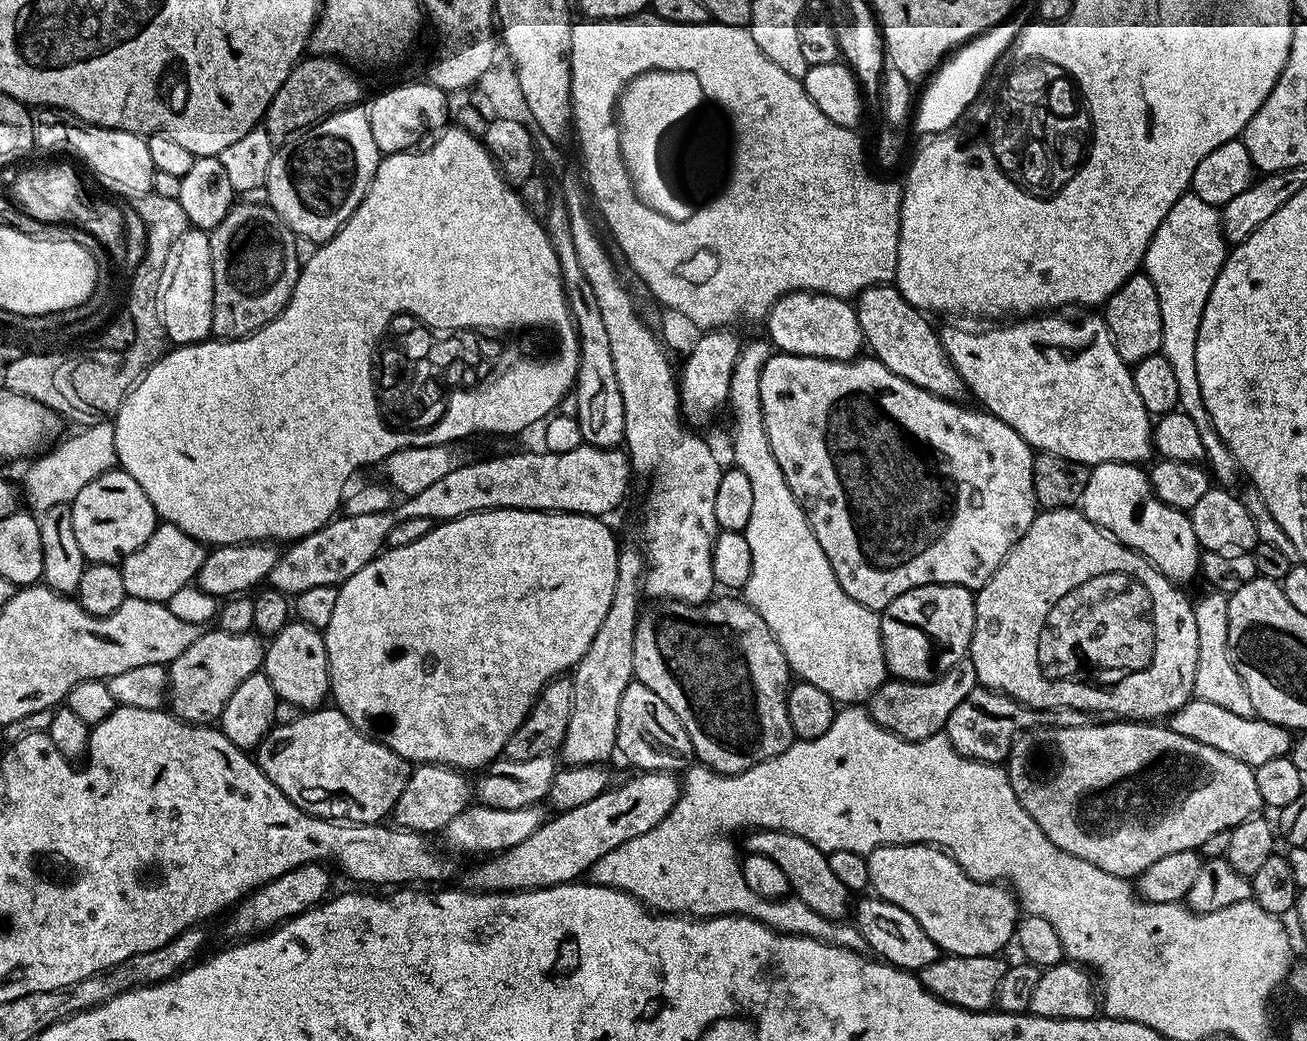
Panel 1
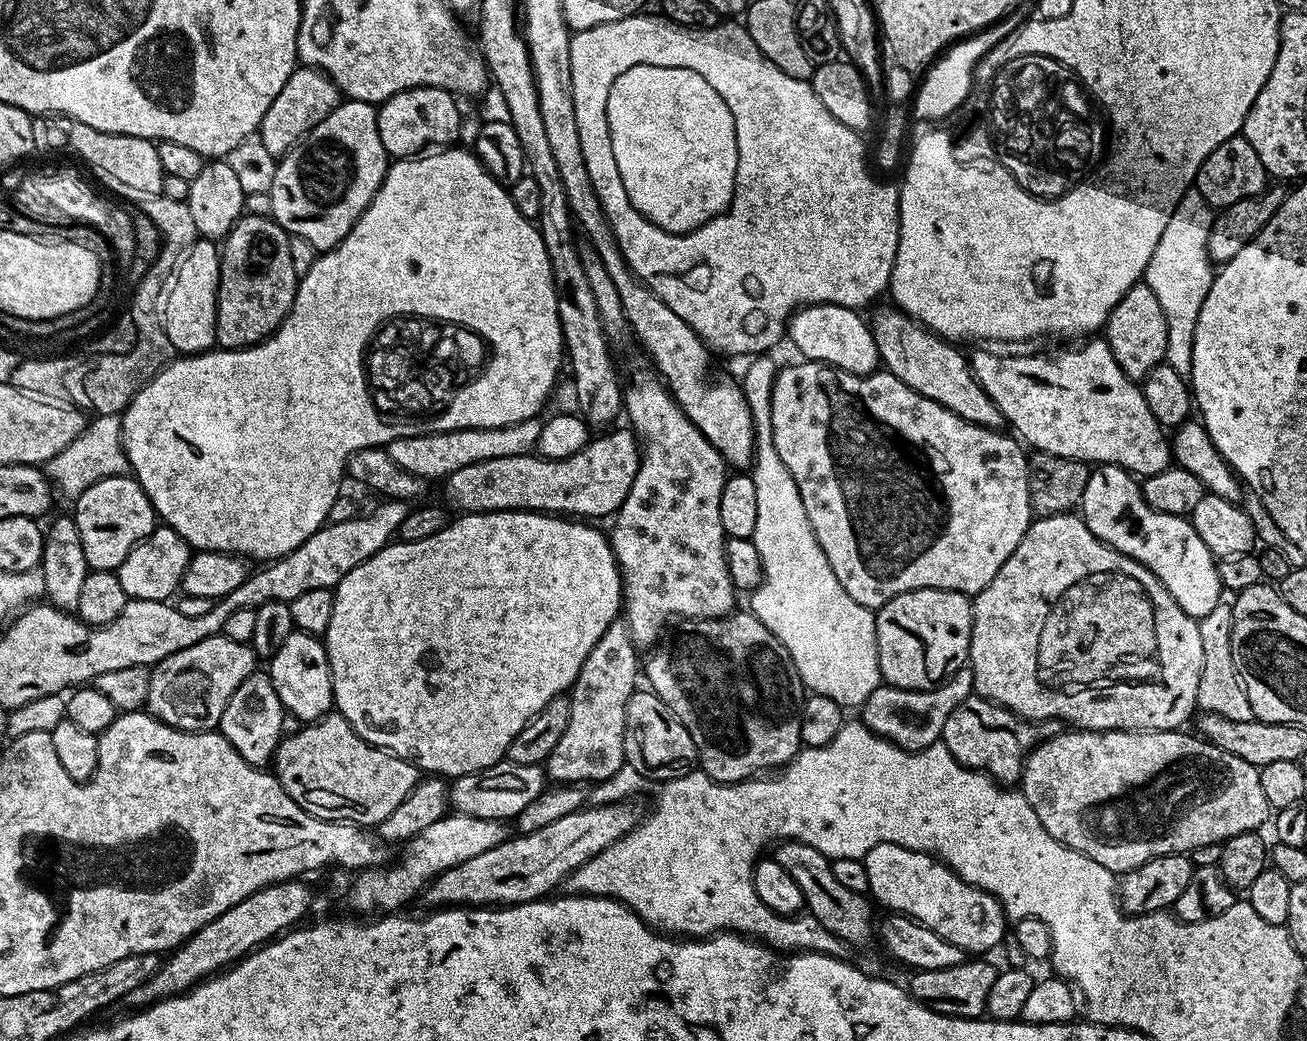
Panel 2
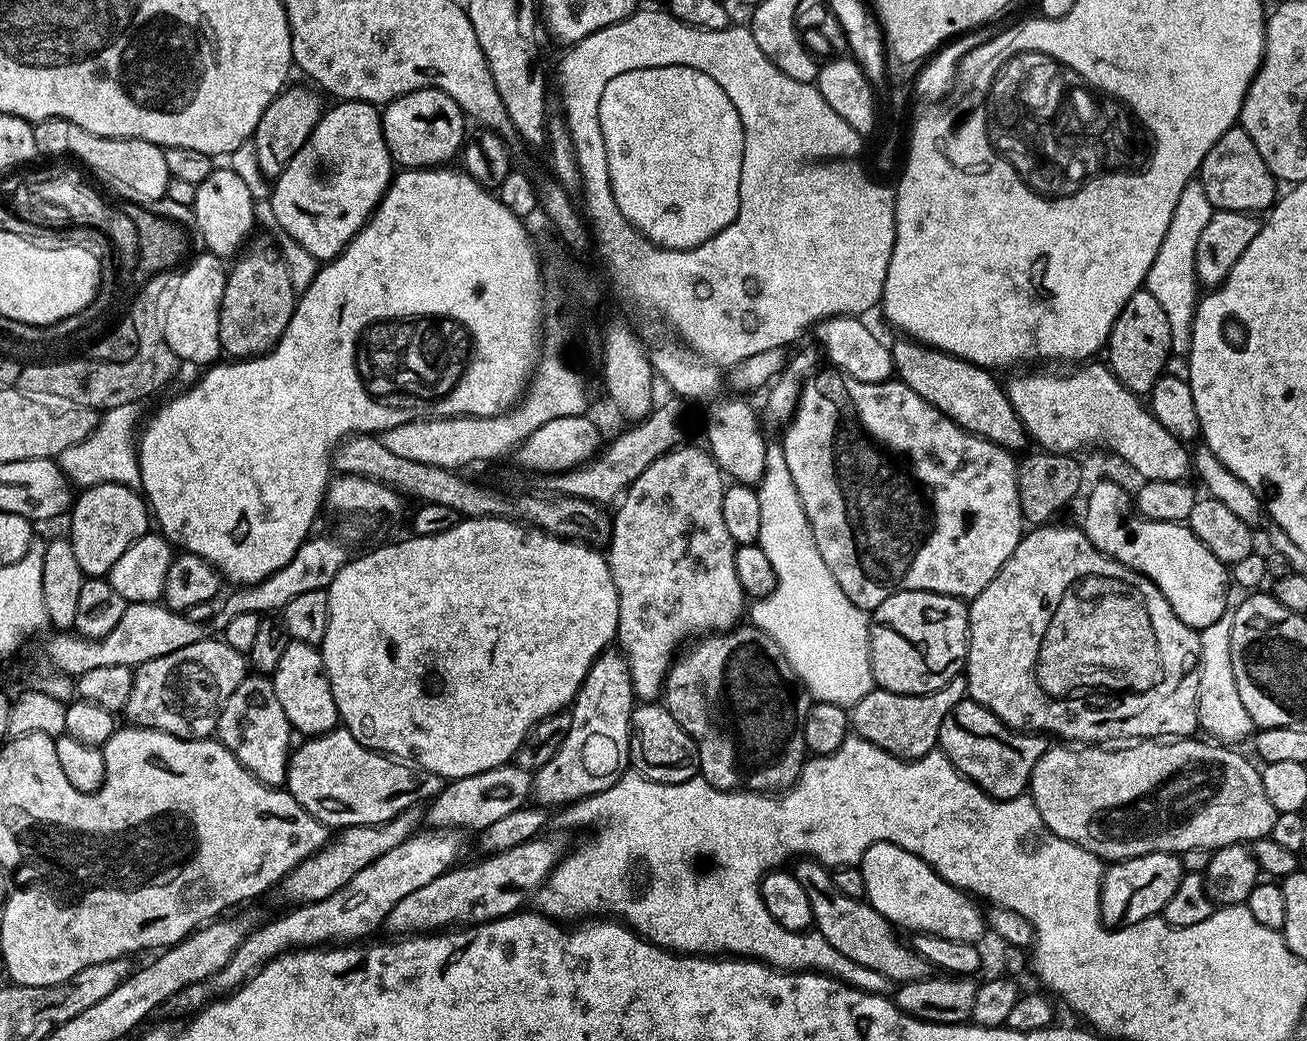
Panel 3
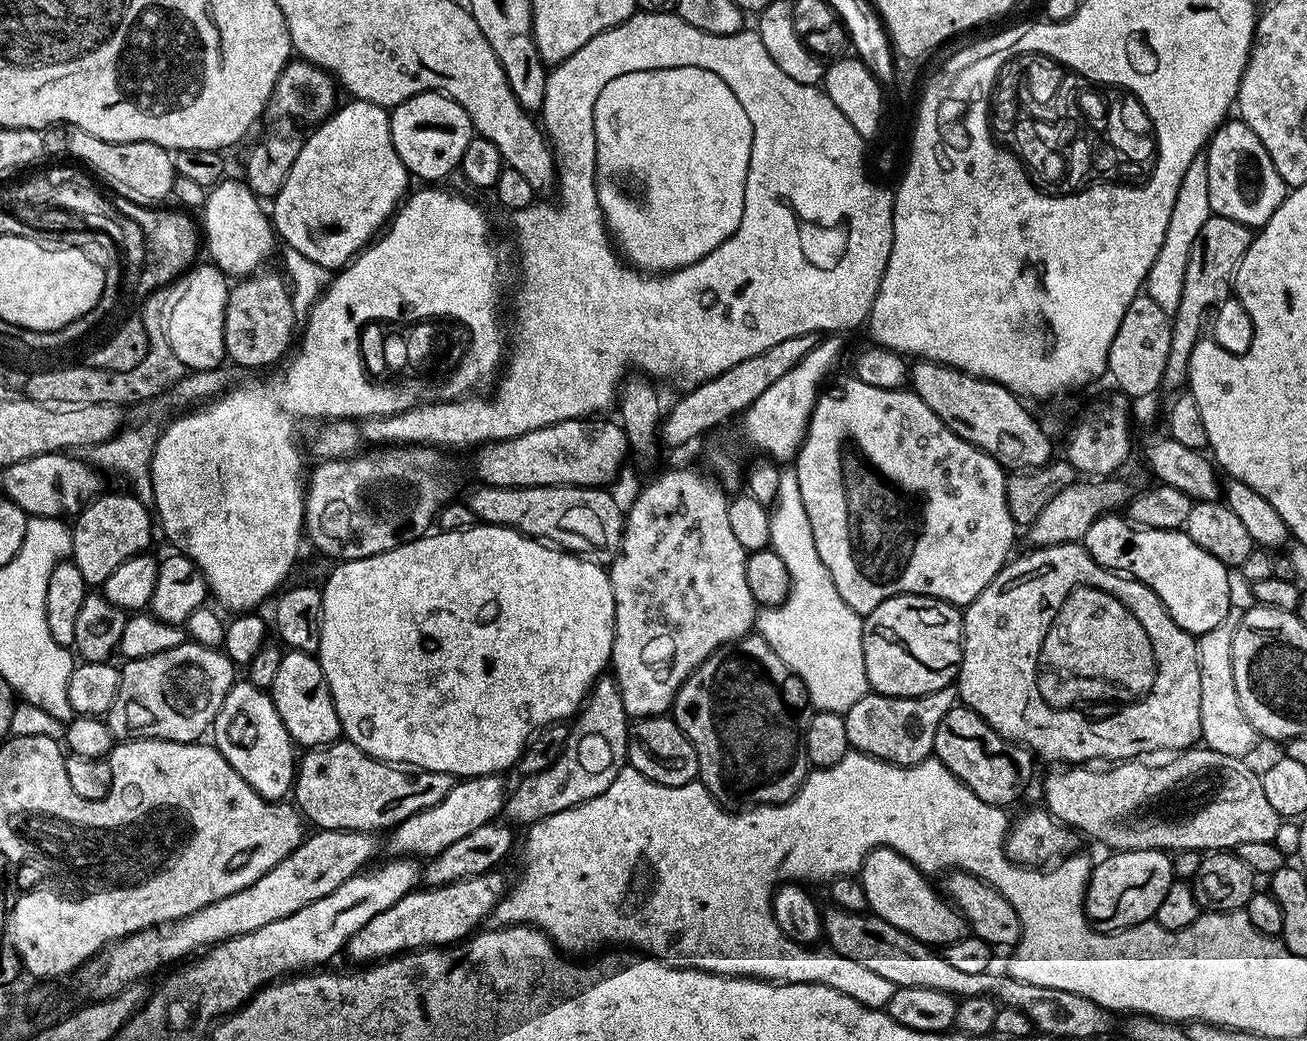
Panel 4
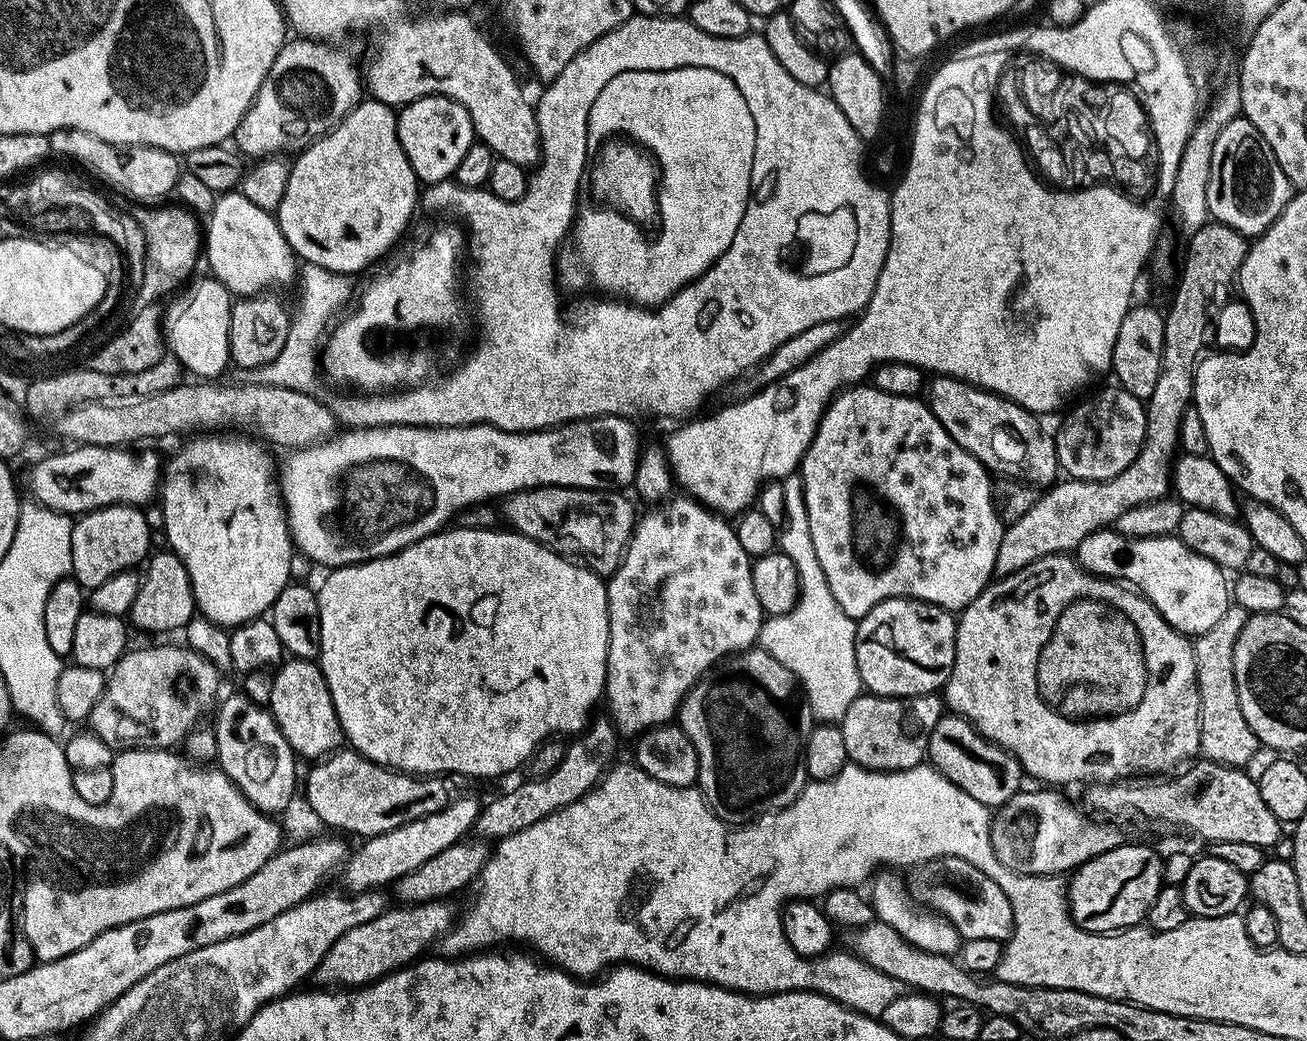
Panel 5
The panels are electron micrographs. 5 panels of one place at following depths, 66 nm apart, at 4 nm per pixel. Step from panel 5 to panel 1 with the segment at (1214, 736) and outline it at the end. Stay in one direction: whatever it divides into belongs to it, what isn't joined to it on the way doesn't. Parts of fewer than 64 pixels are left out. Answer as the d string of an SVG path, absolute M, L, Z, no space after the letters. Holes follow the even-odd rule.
M1215 590L1208 593L1194 604L1194 623L1198 625L1198 670L1194 678L1193 697L1197 700L1215 702L1233 714L1256 716L1254 702L1250 702L1250 694L1244 685L1244 679L1232 665L1228 653L1228 631L1230 630L1230 610L1228 596Z

